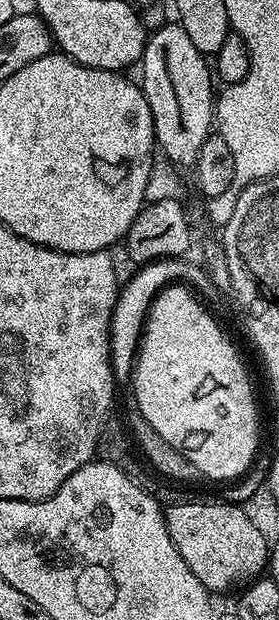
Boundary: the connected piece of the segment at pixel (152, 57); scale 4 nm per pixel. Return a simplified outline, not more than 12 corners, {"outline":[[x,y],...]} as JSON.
{"outline":[[180,23],[147,38],[154,142],[193,168],[216,119],[207,56]]}

